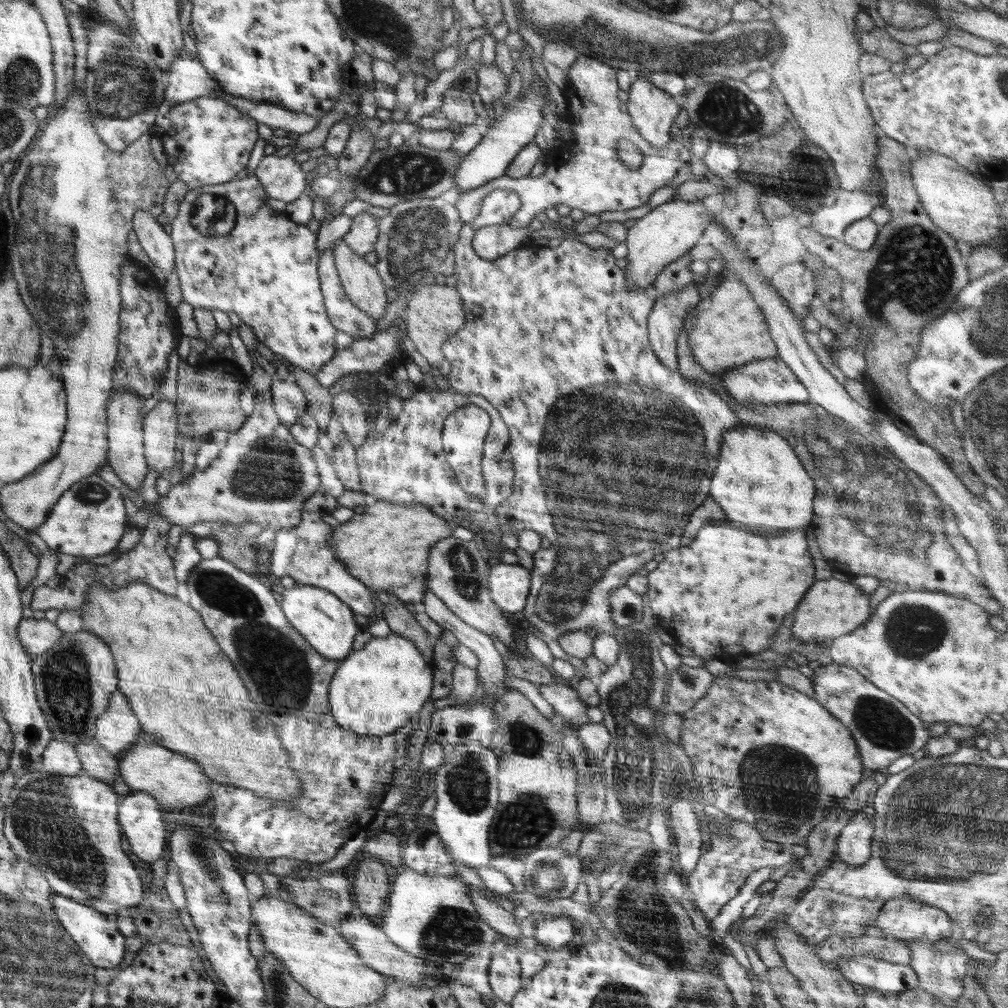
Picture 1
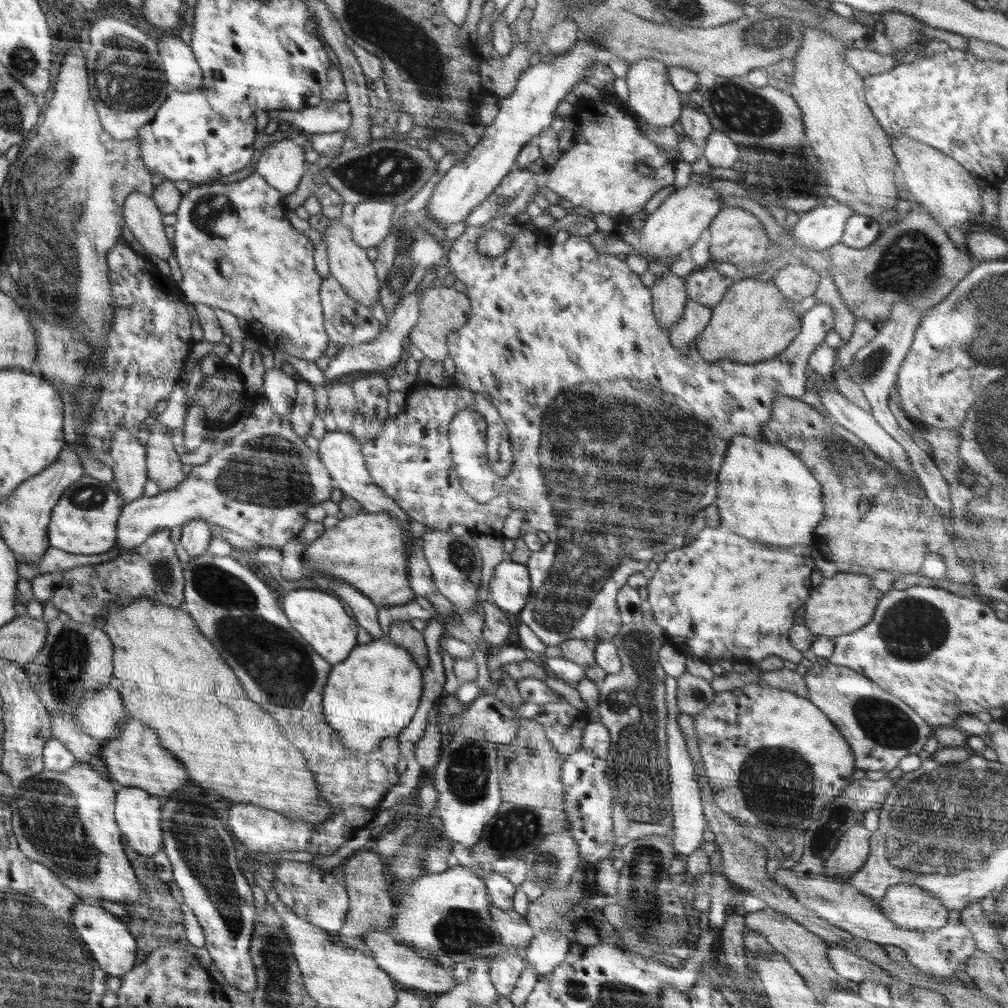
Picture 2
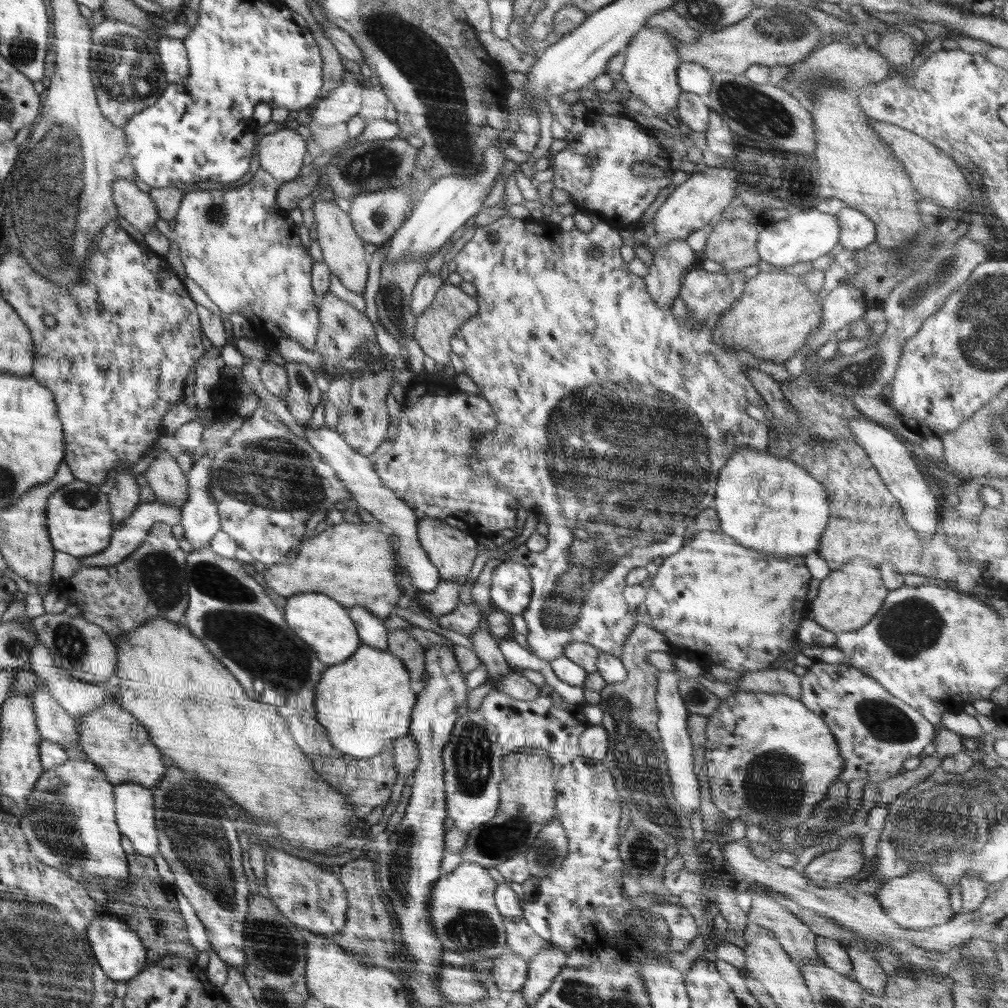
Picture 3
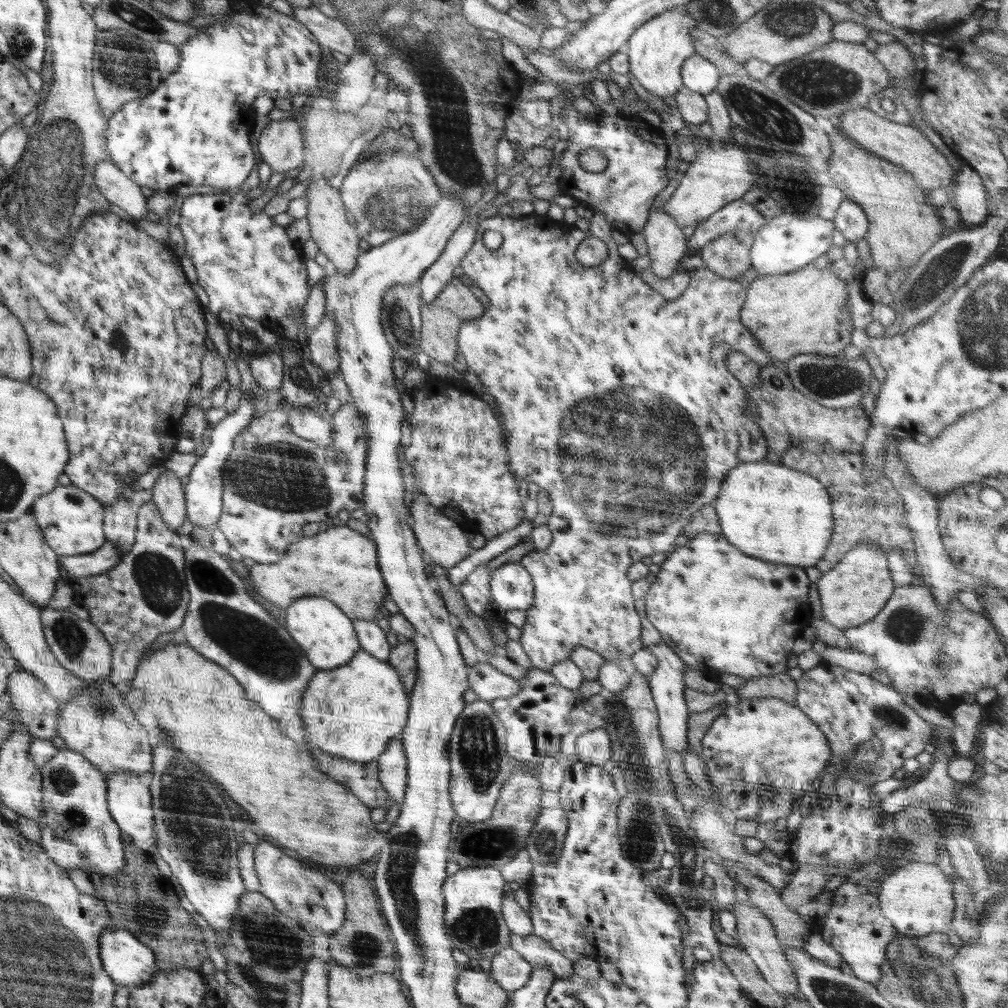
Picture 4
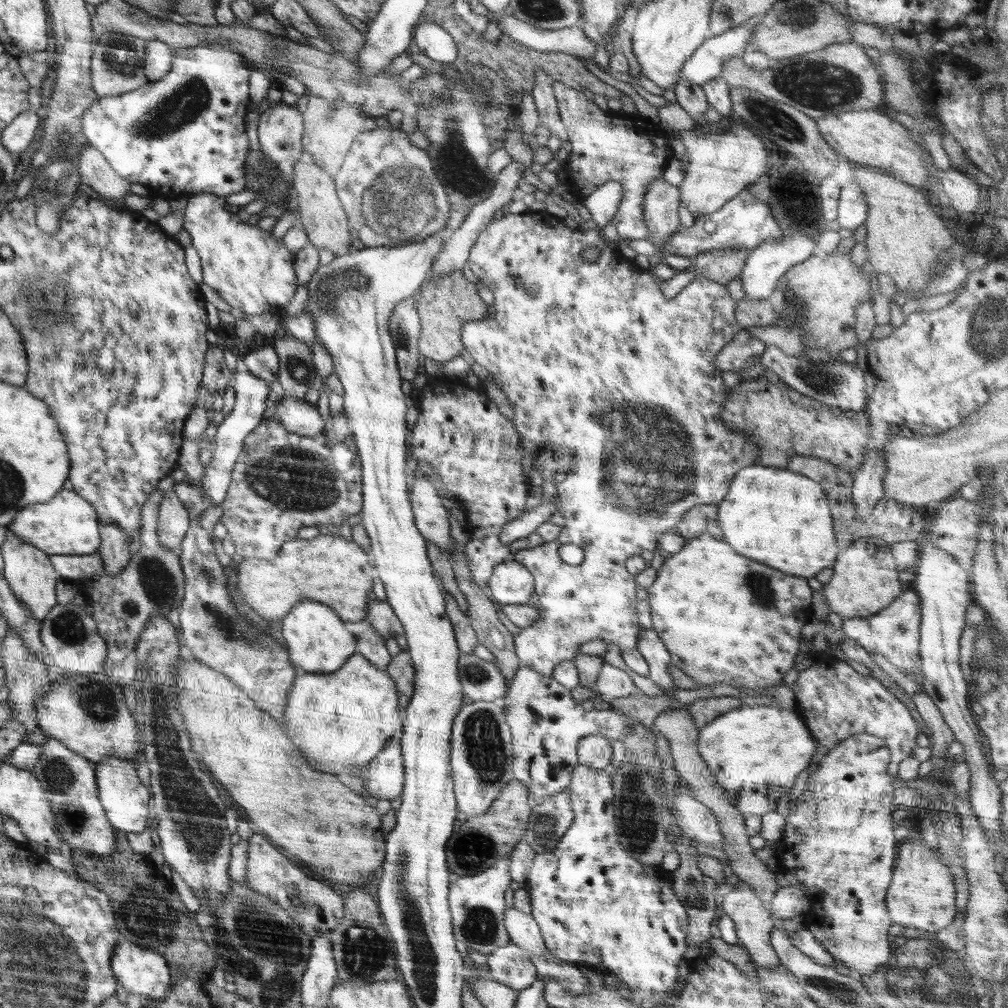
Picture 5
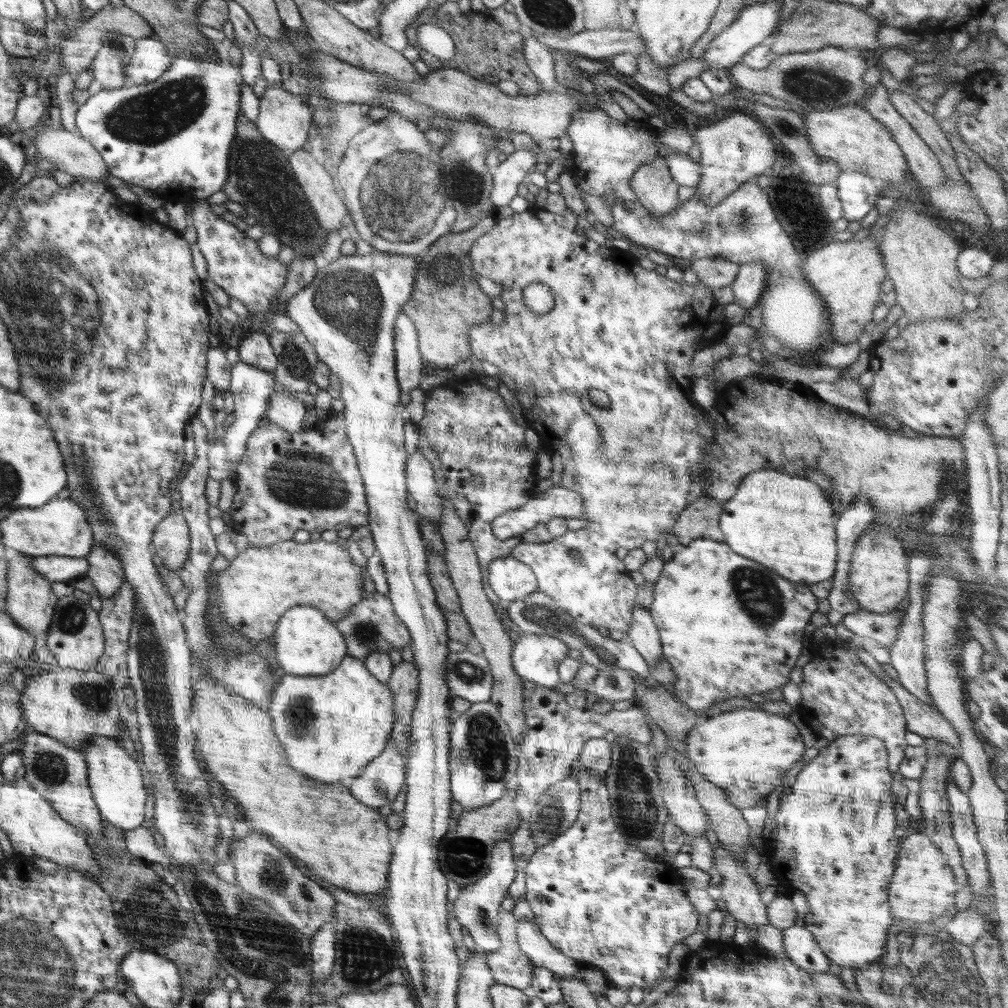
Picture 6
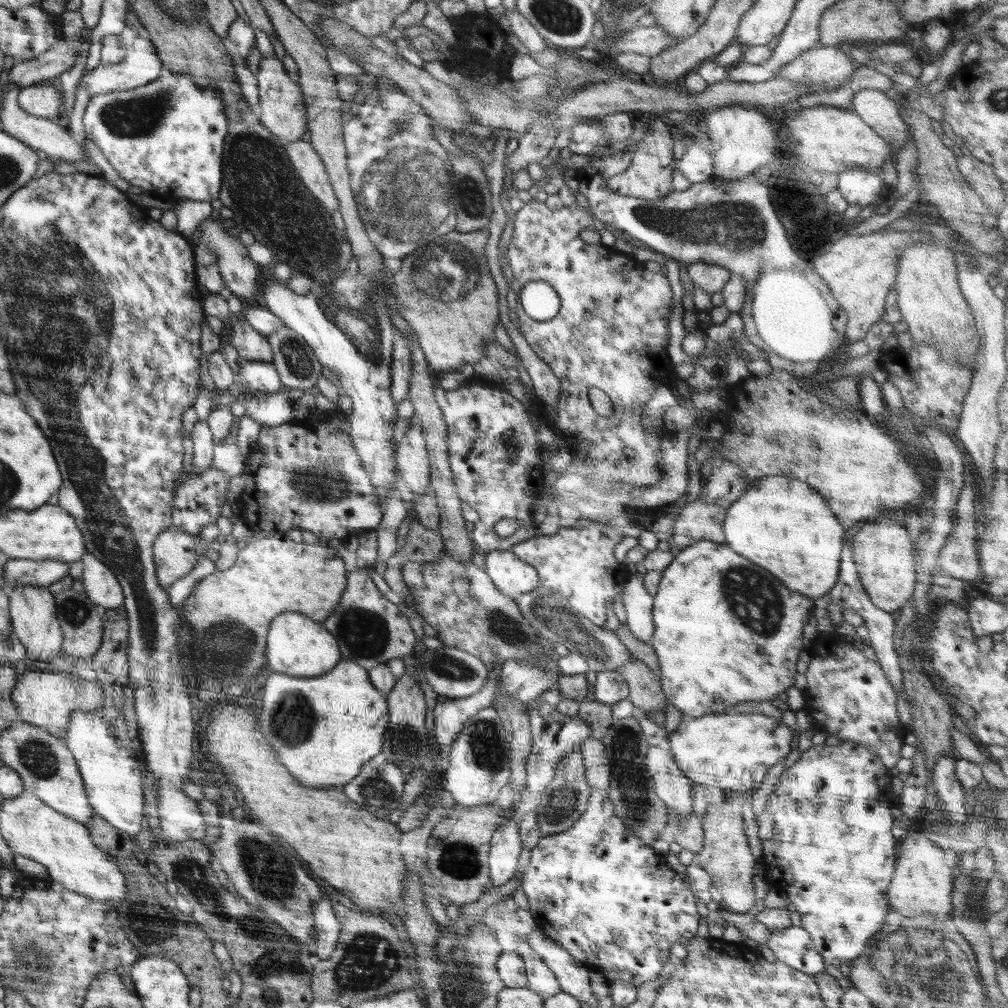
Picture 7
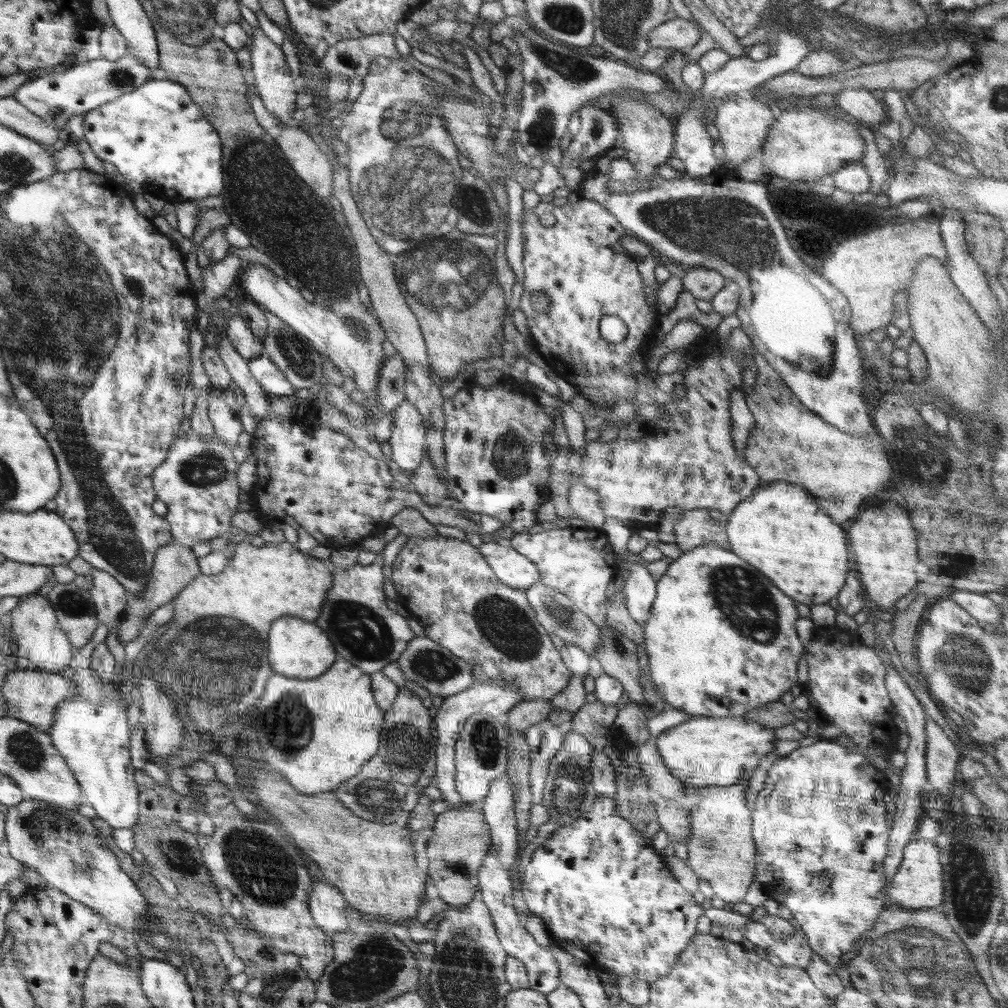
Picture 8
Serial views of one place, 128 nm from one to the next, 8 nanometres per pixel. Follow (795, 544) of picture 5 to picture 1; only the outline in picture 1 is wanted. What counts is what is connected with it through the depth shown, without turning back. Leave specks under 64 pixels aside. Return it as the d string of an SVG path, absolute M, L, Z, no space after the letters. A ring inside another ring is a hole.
M748 423L722 433L720 455L710 481L710 497L738 526L756 526L760 534L806 526L812 518L814 494L816 488L808 472L780 433Z

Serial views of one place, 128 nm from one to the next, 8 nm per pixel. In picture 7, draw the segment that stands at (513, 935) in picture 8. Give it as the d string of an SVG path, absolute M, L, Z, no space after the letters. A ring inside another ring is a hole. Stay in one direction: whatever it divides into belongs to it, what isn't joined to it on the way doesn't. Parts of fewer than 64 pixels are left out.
M526 936L520 938L518 955L526 962L527 986L544 1000L556 996L561 991L556 975L536 952L530 948Z

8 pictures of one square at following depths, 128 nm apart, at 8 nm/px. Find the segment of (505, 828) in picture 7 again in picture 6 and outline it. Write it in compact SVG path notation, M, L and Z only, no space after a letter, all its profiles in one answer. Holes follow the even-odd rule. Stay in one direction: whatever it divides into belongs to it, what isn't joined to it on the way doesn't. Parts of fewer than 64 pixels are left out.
M509 840L503 841L491 851L489 871L483 877L480 877L478 881L472 880L472 883L464 885L459 890L459 896L456 901L450 903L451 915L472 936L477 950L489 953L500 948L498 908L500 908L502 900L508 896L508 886L512 884L516 872L517 868L516 864L514 864L511 844Z

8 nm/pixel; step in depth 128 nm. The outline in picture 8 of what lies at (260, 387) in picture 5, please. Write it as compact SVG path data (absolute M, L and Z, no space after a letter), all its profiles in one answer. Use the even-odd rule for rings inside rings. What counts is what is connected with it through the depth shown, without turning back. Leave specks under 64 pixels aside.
M260 355L248 360L252 376L272 395L293 395L297 389L288 382L284 373L268 356Z

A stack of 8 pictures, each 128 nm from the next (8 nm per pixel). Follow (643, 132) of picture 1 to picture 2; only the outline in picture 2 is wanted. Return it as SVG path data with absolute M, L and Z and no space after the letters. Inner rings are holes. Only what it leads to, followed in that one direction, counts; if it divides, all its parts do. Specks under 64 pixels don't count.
M640 58L638 62L630 64L630 70L625 79L630 91L628 107L636 118L645 121L648 127L654 129L675 127L683 108L679 93L670 85L667 74L668 66L664 66L660 60Z

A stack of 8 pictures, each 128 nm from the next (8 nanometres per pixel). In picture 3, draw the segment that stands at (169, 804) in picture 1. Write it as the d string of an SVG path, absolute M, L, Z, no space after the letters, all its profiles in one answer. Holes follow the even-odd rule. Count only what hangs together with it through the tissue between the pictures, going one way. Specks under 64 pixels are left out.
M112 699L77 721L78 744L82 746L88 760L106 772L114 784L134 782L152 789L166 776L168 764L162 759L164 754L151 741L151 736L141 721L133 713L118 708L118 702Z

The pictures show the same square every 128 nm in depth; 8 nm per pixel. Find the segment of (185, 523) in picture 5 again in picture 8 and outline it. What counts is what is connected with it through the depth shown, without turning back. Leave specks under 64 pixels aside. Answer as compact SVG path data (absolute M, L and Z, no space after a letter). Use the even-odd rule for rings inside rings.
M174 539L162 545L156 551L152 577L145 587L145 592L140 597L134 597L128 602L126 616L123 616L123 620L119 622L121 636L118 637L118 641L120 644L126 645L135 640L139 636L141 623L148 620L158 607L173 601L188 584L191 584L200 575L198 558L192 553L190 547L182 545Z

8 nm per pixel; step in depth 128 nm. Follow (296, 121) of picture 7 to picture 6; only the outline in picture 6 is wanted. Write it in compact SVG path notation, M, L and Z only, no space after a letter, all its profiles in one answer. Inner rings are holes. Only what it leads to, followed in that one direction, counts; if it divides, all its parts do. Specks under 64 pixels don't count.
M271 86L259 99L259 116L255 121L256 129L265 140L287 156L301 150L313 130L308 104L304 104L300 95L292 95L283 90L283 86Z

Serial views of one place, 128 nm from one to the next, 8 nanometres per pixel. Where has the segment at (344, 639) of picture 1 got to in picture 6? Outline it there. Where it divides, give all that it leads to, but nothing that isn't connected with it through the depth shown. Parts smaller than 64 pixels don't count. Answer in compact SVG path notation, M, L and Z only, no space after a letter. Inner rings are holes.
M308 604L287 610L276 624L276 632L273 635L275 664L282 672L286 672L286 675L324 675L338 668L342 659L348 655L342 632L335 628L334 622L330 621L320 609Z

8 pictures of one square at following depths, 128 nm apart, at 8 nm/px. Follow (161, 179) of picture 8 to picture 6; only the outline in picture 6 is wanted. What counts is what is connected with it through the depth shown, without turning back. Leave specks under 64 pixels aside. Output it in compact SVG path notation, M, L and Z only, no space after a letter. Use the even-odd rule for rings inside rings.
M180 54L179 58L171 61L170 68L162 74L158 80L140 84L136 86L123 87L117 90L102 90L98 94L94 94L84 105L78 107L76 112L76 129L79 130L81 138L89 141L89 144L102 156L108 172L116 178L120 178L128 184L135 184L140 188L145 188L148 191L153 191L155 195L161 196L174 202L182 202L182 204L191 204L198 199L206 199L216 192L222 190L222 186L228 180L228 168L230 168L230 154L232 146L236 141L237 119L241 112L241 87L243 86L243 78L238 68L234 68L226 57L216 54L216 59L212 61L204 61L203 58L195 60L188 54Z

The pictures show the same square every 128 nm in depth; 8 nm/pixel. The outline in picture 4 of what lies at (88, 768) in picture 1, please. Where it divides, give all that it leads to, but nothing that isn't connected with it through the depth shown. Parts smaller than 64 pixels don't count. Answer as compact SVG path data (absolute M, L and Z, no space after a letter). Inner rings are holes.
M24 671L12 672L6 682L13 716L30 730L33 738L50 740L57 736L62 704L51 696L40 678Z

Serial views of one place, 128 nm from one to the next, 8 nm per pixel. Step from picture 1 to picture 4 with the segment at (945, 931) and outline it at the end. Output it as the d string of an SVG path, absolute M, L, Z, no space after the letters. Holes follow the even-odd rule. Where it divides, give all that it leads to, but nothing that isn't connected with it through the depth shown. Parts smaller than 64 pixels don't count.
M912 862L897 866L896 870L887 875L878 888L878 902L880 902L880 912L887 918L898 933L912 937L924 937L930 933L947 931L951 928L954 914L954 897L952 893L953 884L948 881L946 875L938 865L926 864L924 862Z

